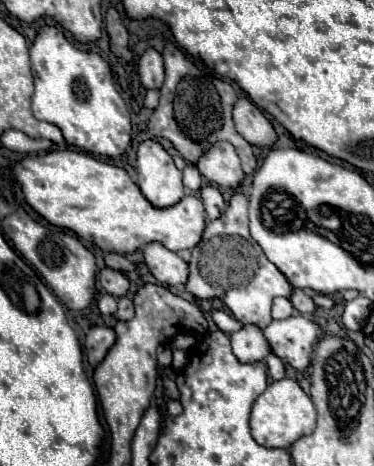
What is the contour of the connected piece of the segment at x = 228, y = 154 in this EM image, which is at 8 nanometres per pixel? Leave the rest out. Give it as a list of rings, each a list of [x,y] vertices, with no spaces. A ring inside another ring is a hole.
[[[230,142],[212,144],[196,166],[204,178],[224,188],[236,188],[244,176],[238,154]]]

